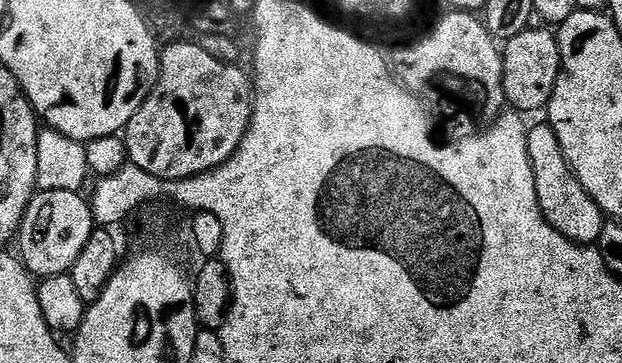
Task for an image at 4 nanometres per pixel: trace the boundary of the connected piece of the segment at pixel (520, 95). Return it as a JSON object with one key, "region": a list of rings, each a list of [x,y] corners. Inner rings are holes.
{"region":[[[551,28],[524,29],[503,42],[504,99],[513,110],[529,115],[547,106],[560,74],[560,42]]]}

